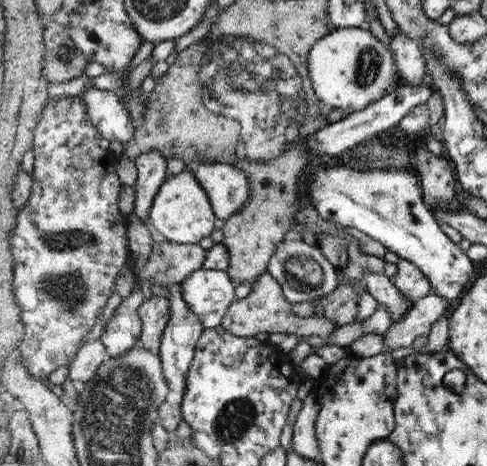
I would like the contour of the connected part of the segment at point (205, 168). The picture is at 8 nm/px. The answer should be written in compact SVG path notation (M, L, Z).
M200 163L194 171L214 204L216 216L228 219L245 207L251 195L251 181L238 167L222 163Z

